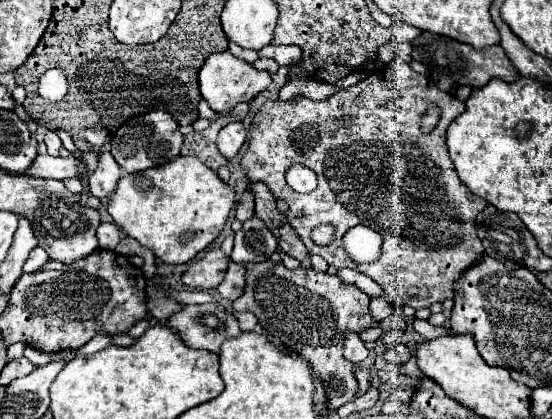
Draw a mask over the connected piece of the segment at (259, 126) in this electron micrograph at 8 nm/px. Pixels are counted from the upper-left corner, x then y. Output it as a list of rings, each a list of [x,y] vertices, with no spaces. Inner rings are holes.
[[[392,62],[390,66],[372,70],[358,84],[342,88],[322,100],[312,100],[308,96],[298,96],[294,102],[280,98],[268,100],[254,116],[250,144],[242,156],[242,168],[250,182],[264,182],[276,198],[286,200],[288,222],[310,252],[320,254],[336,268],[354,268],[370,276],[394,304],[408,304],[416,310],[430,308],[434,302],[452,298],[454,278],[484,254],[482,242],[474,230],[474,220],[484,208],[484,200],[460,182],[446,148],[446,128],[462,112],[464,102],[456,96],[442,92],[432,80],[416,74],[406,62]],[[430,108],[440,110],[440,120],[430,134],[422,134],[420,124]],[[292,164],[304,164],[316,172],[316,190],[298,194],[286,184],[284,174]],[[320,224],[332,224],[336,228],[330,246],[314,246],[314,240],[310,238],[312,230]],[[356,224],[366,224],[382,234],[384,244],[378,262],[354,264],[342,252],[342,236]]]

